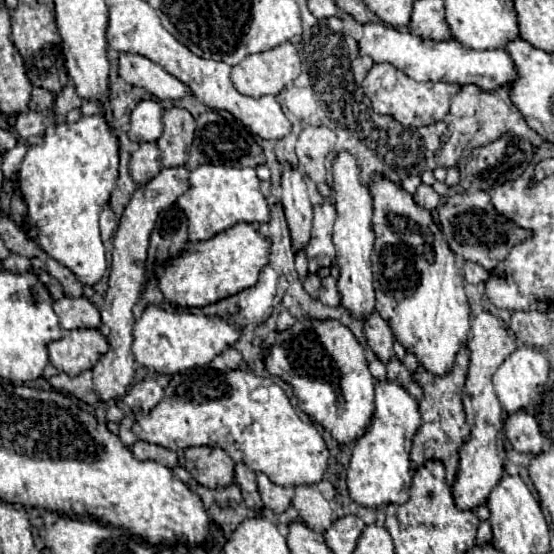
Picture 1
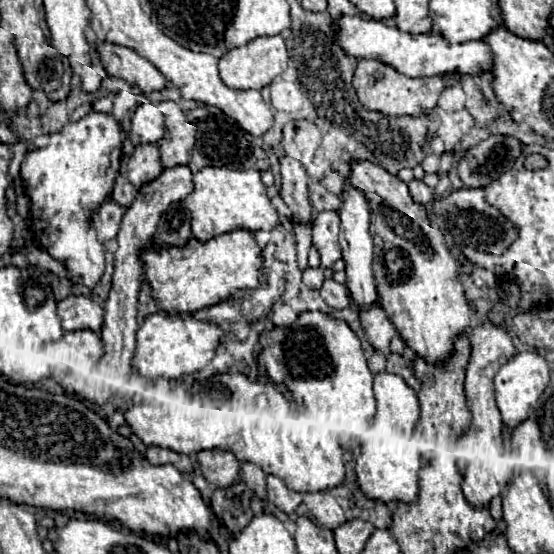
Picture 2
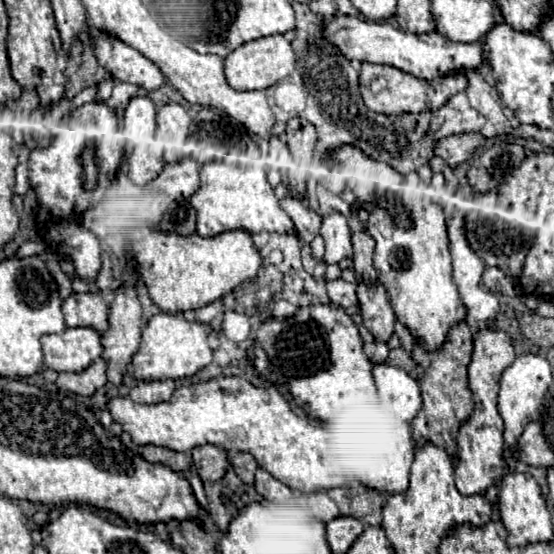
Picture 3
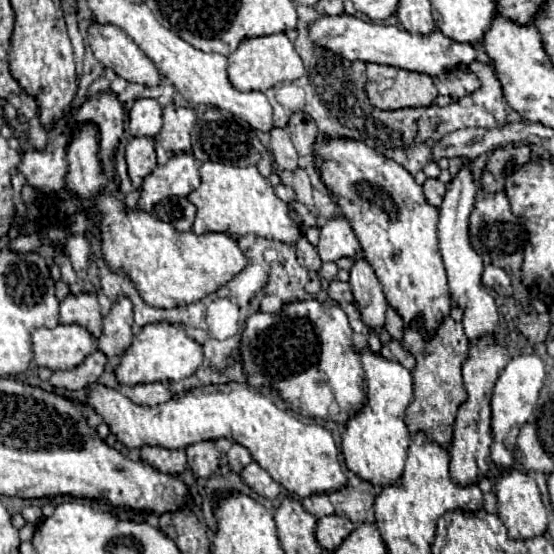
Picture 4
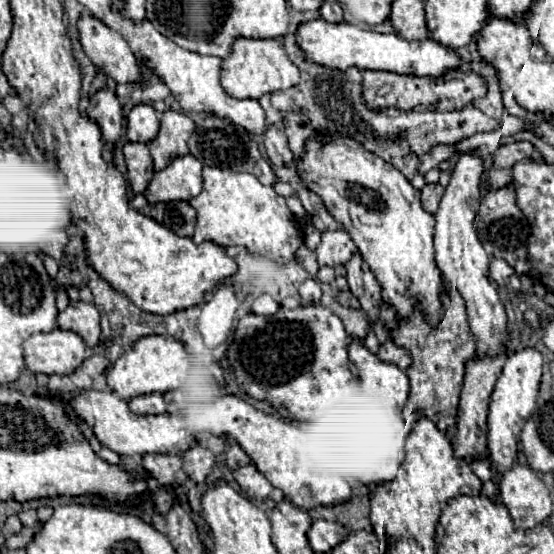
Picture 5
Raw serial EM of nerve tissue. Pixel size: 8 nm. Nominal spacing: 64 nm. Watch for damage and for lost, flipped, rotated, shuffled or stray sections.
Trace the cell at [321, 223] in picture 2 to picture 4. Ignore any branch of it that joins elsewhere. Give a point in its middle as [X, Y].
[338, 241]

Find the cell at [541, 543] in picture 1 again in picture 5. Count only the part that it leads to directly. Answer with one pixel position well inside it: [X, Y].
[521, 488]

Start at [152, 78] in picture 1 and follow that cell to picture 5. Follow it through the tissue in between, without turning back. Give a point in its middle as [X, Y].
[107, 49]

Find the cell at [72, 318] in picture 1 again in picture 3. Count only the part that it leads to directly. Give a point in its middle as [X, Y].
[78, 310]

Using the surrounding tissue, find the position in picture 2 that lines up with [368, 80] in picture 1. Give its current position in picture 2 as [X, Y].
[357, 76]

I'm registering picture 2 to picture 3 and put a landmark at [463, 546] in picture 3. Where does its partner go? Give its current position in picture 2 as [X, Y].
[469, 549]

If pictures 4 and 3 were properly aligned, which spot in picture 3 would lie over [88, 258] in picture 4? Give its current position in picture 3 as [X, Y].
[93, 259]

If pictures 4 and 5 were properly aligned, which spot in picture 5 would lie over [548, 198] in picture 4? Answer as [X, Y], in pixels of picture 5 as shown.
[550, 191]

